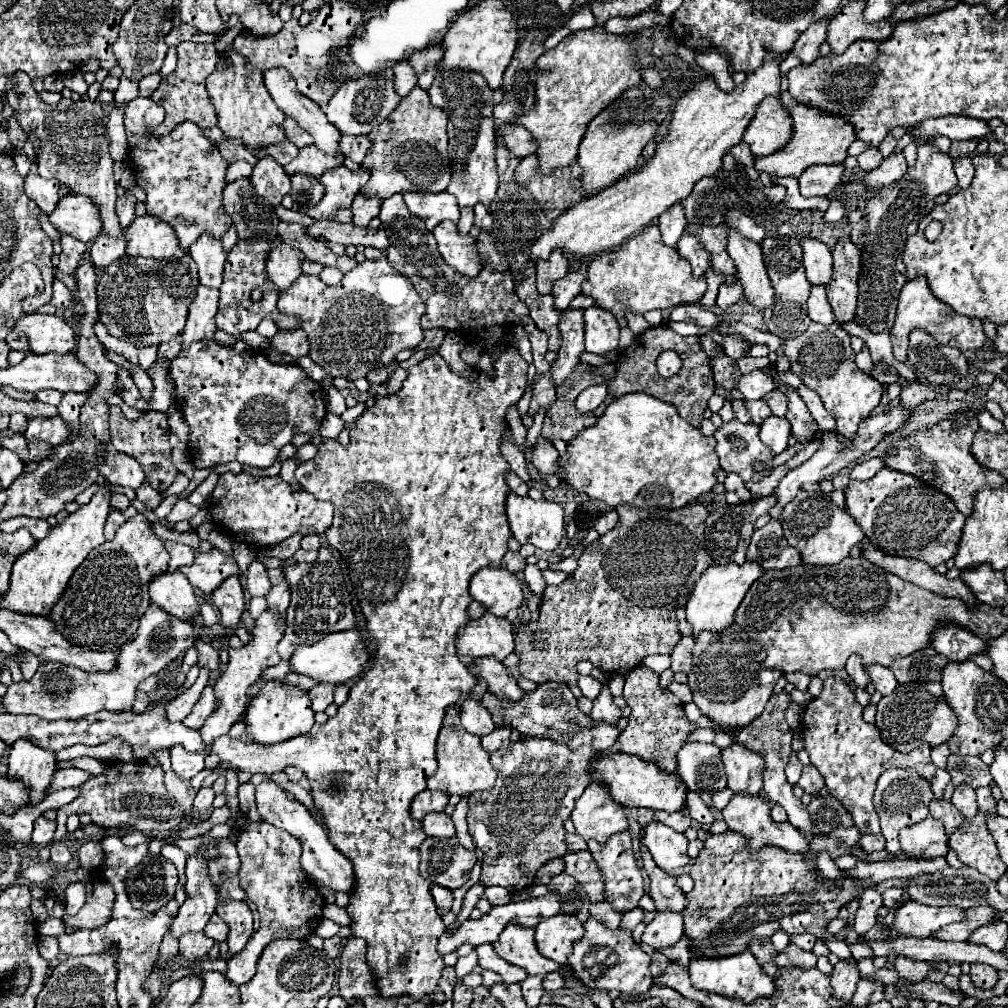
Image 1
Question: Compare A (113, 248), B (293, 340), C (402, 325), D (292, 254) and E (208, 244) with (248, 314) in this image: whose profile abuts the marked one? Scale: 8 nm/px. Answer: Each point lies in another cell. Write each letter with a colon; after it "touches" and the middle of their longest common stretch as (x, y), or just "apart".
A: apart
B: touches (288, 329)
C: touches (285, 314)
D: touches (267, 274)
E: touches (222, 271)

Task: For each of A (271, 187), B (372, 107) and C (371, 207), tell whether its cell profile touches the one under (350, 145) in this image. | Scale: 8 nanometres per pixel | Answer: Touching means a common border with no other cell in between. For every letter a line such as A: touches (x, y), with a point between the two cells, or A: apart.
A: apart
B: touches (354, 135)
C: apart

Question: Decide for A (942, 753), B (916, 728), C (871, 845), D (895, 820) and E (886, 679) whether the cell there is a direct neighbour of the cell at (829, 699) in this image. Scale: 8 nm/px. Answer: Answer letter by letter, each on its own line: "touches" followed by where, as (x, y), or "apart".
A: touches (931, 758)
B: touches (894, 747)
C: touches (870, 833)
D: touches (877, 782)
E: apart

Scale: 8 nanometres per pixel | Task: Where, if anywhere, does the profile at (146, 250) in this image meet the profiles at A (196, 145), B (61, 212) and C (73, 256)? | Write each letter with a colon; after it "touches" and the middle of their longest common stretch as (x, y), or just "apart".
A: touches (171, 227)
B: apart
C: apart

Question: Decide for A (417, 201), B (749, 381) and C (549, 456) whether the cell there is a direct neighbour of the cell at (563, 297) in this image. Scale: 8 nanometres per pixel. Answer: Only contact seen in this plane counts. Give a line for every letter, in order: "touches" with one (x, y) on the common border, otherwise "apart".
A: apart
B: apart
C: apart

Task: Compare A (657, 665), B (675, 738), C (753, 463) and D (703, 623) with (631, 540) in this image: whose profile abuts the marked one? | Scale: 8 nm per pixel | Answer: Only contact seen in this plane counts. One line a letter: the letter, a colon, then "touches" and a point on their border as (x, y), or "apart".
A: touches (654, 654)
B: touches (633, 668)
C: apart
D: touches (695, 584)

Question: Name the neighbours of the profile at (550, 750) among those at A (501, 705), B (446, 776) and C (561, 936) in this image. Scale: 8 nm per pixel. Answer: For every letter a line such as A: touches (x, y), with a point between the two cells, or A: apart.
A: touches (563, 743)
B: touches (495, 778)
C: apart

